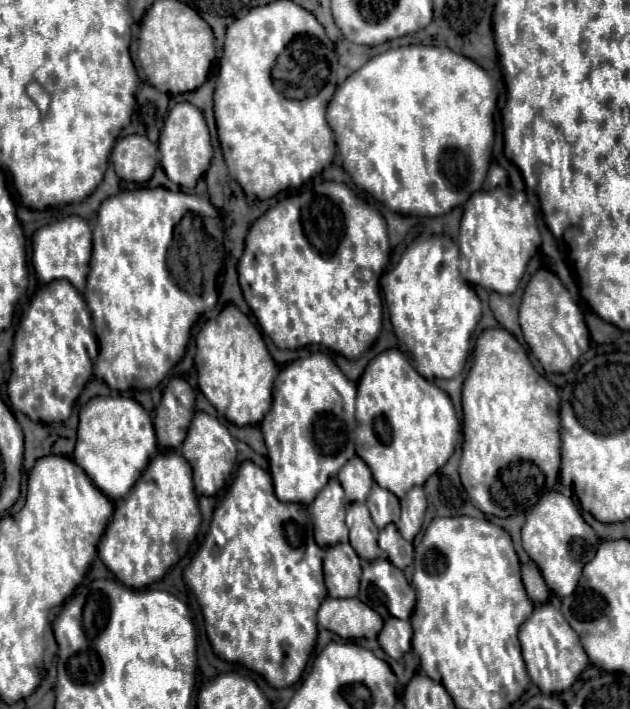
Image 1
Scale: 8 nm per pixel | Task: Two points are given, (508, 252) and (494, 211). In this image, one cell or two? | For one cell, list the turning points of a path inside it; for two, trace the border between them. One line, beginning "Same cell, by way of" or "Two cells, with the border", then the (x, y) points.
Same cell, by way of (501, 232)

